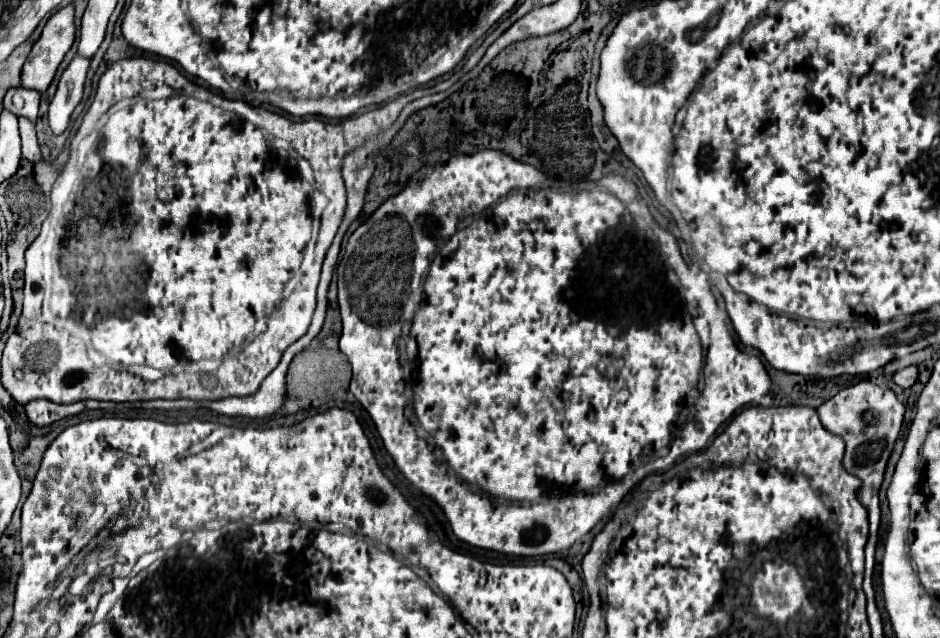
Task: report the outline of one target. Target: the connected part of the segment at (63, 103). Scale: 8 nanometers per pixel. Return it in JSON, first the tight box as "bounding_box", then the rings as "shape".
{"bounding_box":[48,55,90,135],"shape":[[[76,55],[60,77],[58,91],[56,91],[56,95],[50,103],[50,109],[48,109],[50,129],[56,135],[62,133],[68,127],[68,119],[70,119],[74,107],[82,99],[88,67],[90,67],[90,59],[84,59],[82,55]]]}

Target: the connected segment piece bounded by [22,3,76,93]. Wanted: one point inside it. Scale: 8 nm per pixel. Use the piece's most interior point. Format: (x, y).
(58, 35)

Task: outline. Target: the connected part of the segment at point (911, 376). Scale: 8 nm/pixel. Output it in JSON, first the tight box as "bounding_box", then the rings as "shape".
{"bounding_box":[894,365,918,389],"shape":[[[910,365],[910,367],[904,367],[904,369],[894,373],[894,383],[900,385],[902,389],[908,389],[908,387],[914,385],[916,377],[918,377],[918,369],[914,365]]]}

